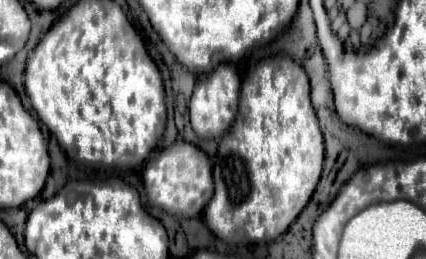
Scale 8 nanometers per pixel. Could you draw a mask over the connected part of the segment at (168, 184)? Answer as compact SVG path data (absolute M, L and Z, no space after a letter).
M183 140L163 150L155 160L147 162L143 172L143 184L151 206L159 206L173 216L193 218L197 216L213 196L213 176L211 162L203 150Z

